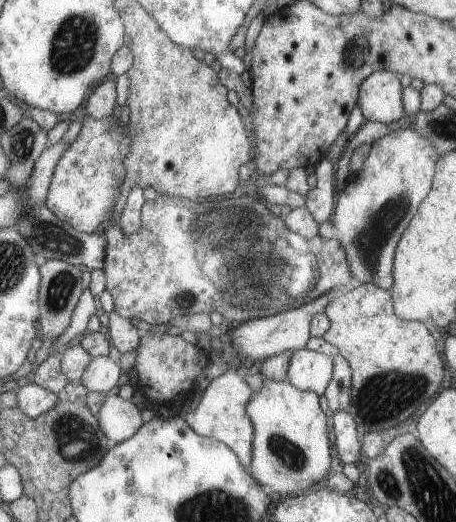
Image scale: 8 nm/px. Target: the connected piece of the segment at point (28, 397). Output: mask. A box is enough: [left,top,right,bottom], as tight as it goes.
[16,380,59,418]

